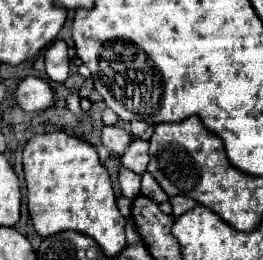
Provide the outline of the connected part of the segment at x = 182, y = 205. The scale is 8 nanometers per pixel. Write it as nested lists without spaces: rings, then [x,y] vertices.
[[[185,196],[171,198],[171,204],[173,204],[173,216],[181,216],[181,214],[185,214],[197,206],[197,202],[193,198],[185,198]]]

